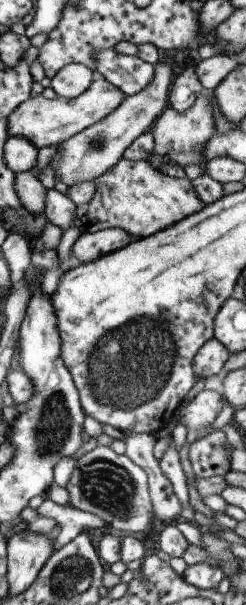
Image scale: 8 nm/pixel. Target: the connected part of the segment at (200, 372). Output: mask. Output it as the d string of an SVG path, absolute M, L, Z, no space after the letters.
M211 337L195 352L191 362L192 372L197 380L217 375L229 356L228 349Z

